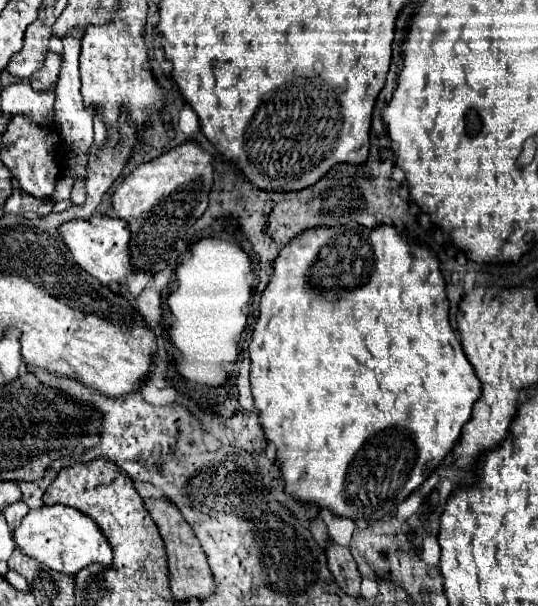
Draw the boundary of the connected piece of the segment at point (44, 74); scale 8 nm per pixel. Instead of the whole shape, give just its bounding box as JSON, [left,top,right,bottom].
[30,51,62,91]

